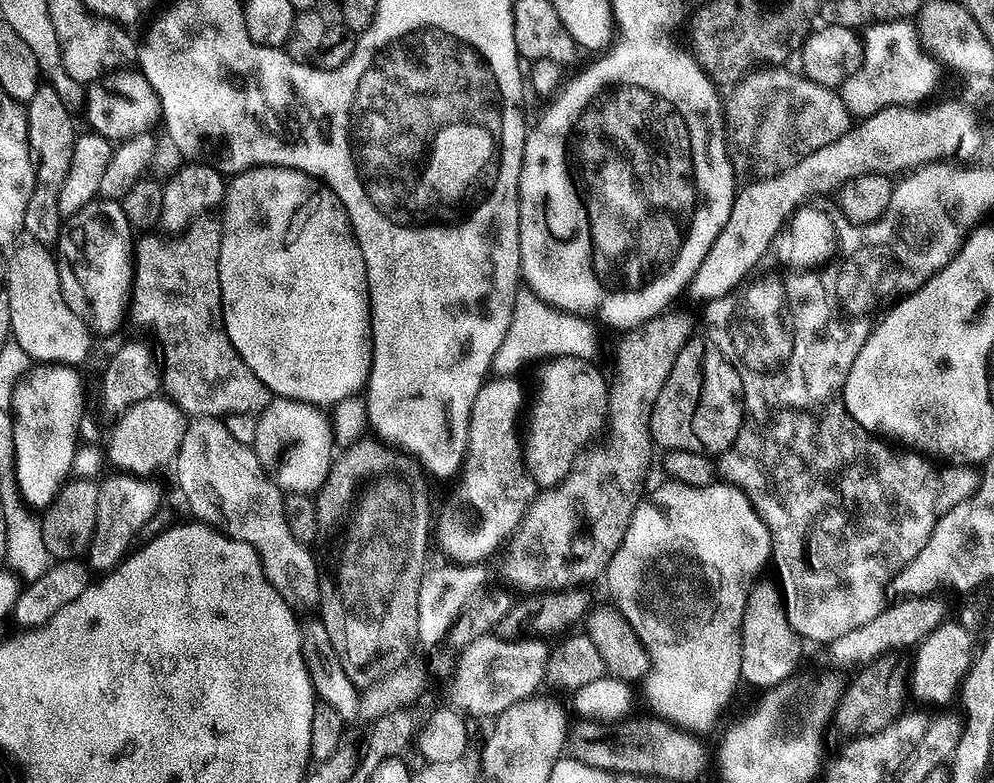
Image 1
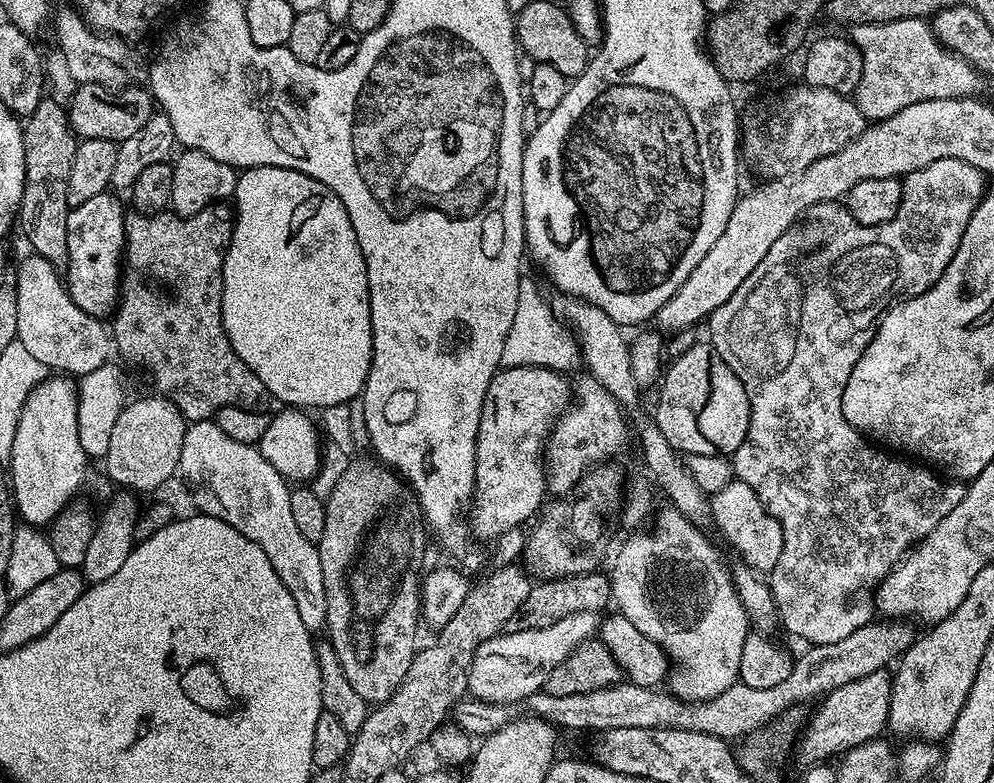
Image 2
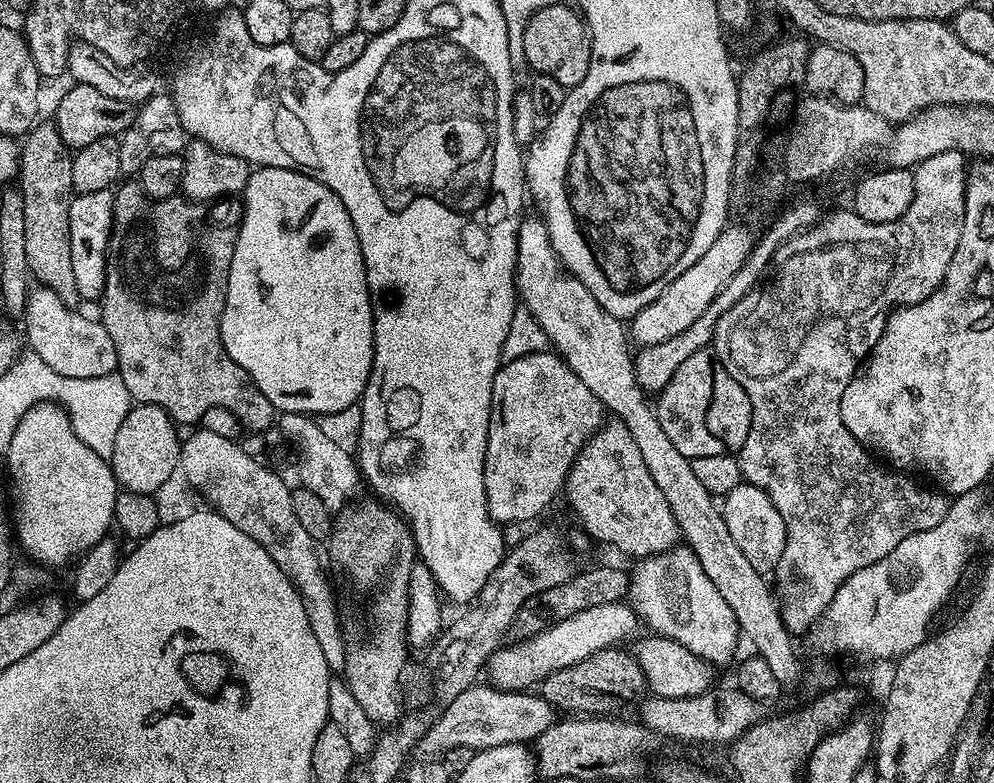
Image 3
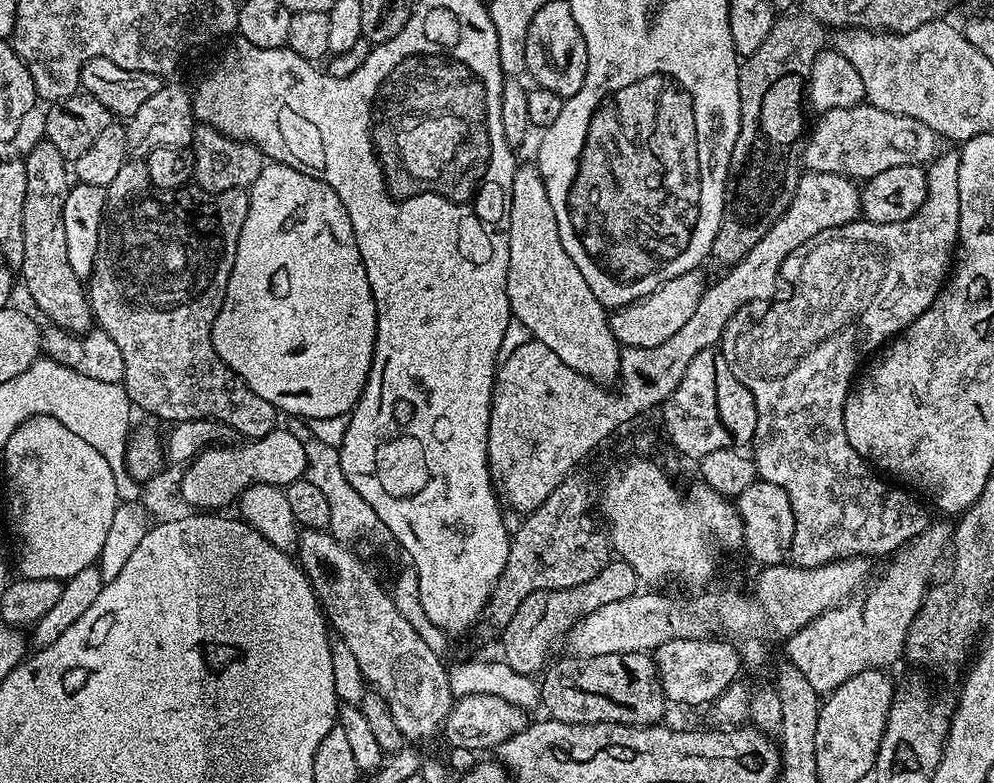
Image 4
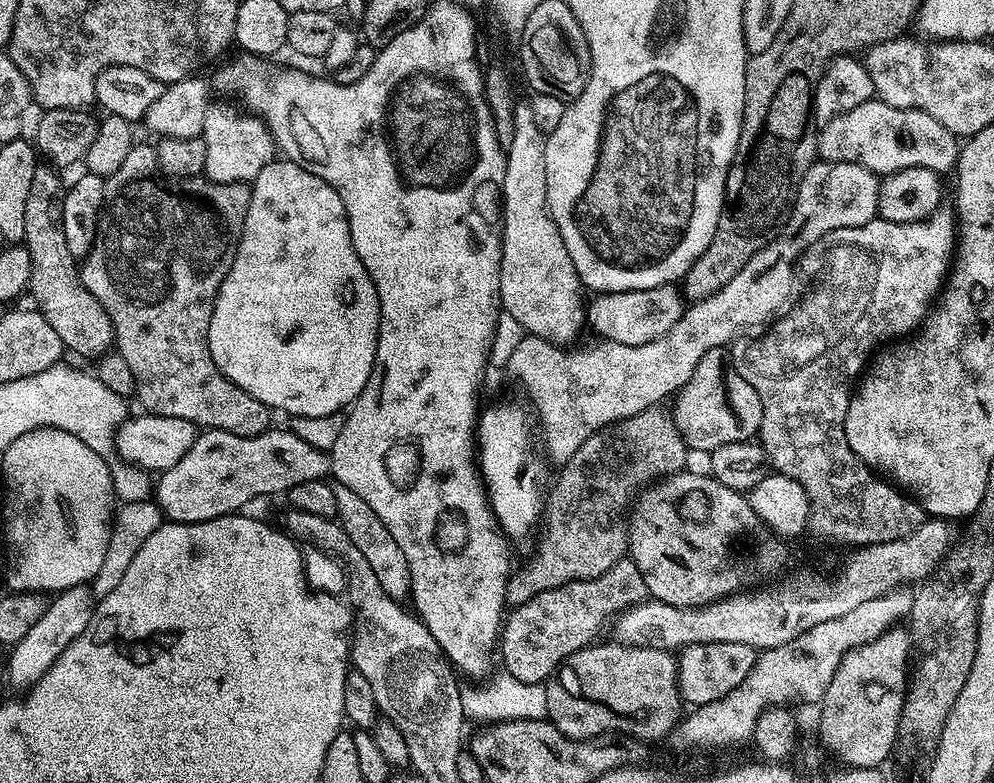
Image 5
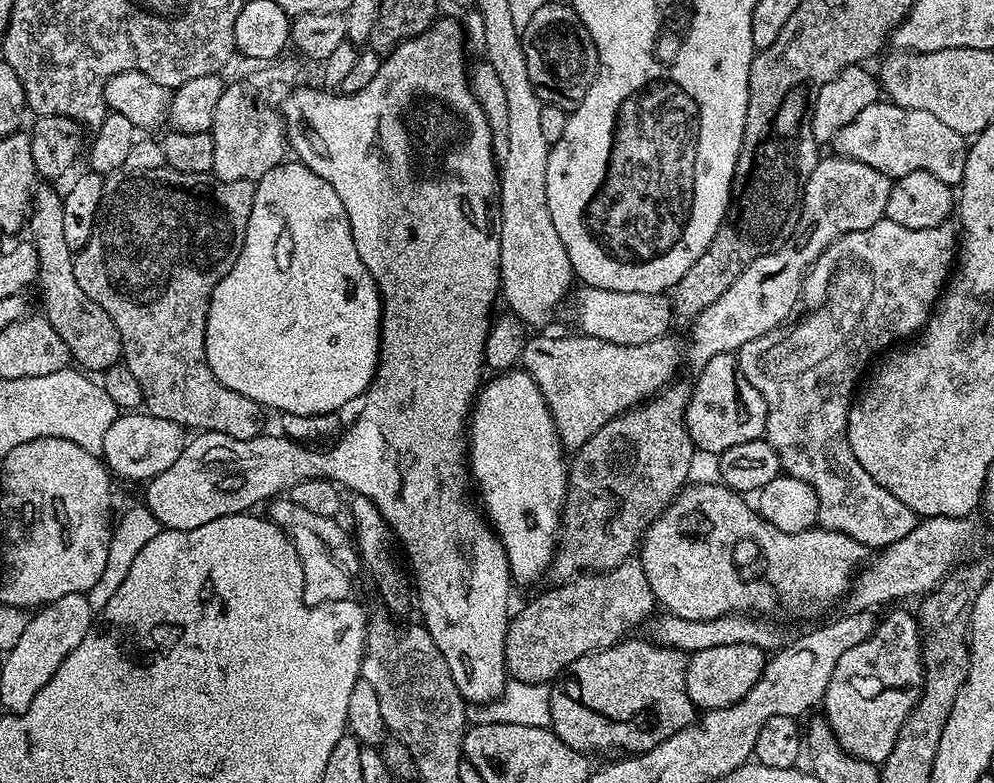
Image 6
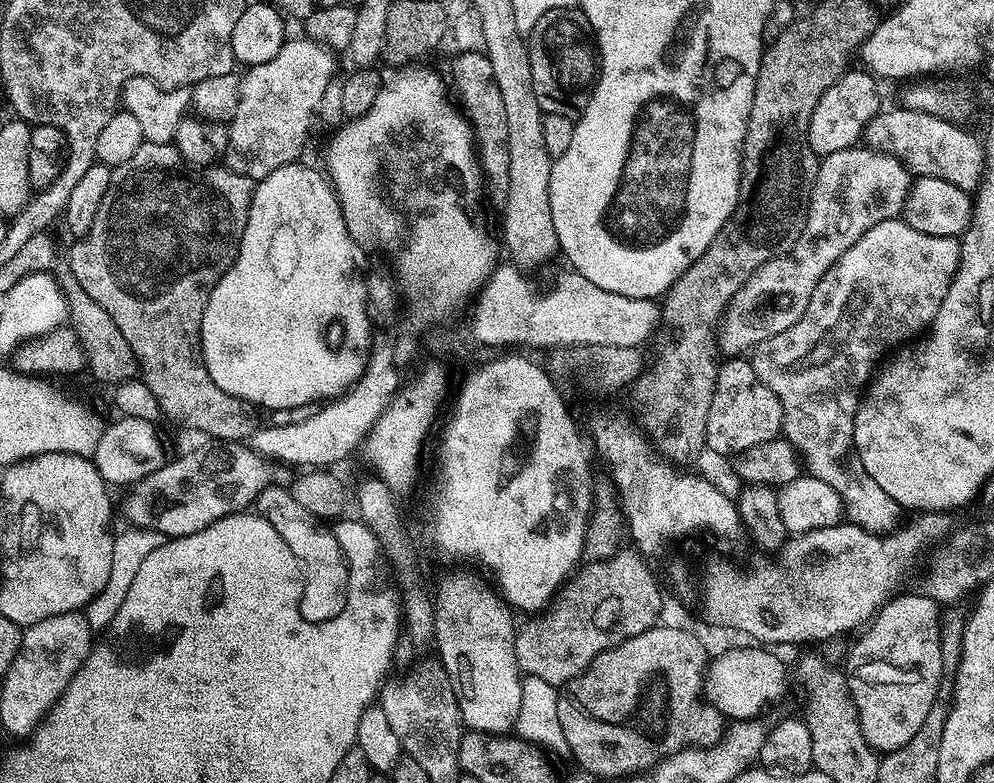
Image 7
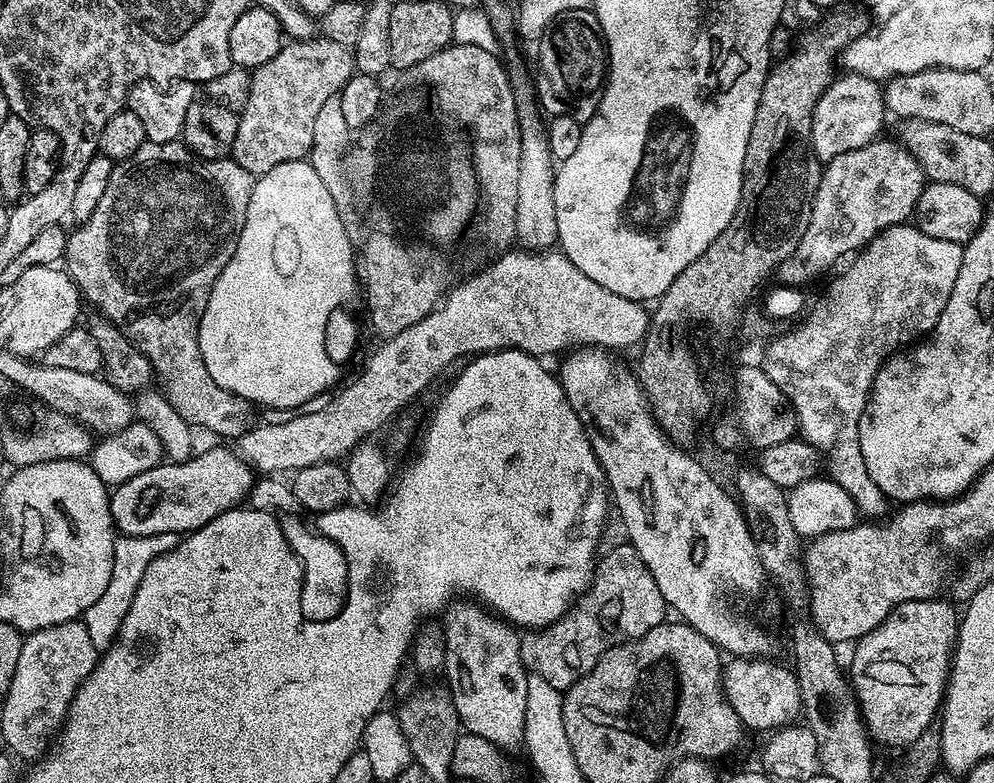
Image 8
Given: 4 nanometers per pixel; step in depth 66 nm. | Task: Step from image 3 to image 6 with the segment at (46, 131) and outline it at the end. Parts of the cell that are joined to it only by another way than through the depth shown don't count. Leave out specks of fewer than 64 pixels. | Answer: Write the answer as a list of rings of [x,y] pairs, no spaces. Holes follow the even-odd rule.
[[[37,187],[32,193],[32,208],[28,219],[28,234],[31,234],[30,242],[34,250],[38,250],[38,274],[36,284],[40,288],[40,300],[44,303],[43,315],[58,332],[58,336],[66,342],[69,348],[71,359],[75,361],[81,369],[87,370],[92,374],[102,374],[110,366],[121,363],[122,353],[120,350],[120,335],[106,310],[94,298],[86,295],[86,290],[78,286],[78,278],[74,278],[74,262],[72,261],[74,249],[66,246],[66,233],[62,227],[62,214],[64,213],[64,198],[58,191],[52,188]]]

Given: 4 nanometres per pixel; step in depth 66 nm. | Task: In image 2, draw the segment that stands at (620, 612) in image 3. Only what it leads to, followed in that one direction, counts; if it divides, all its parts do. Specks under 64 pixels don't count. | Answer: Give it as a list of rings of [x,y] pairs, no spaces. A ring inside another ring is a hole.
[[[595,611],[579,612],[573,616],[562,618],[546,628],[534,630],[522,630],[521,632],[505,631],[499,636],[482,642],[482,646],[476,648],[472,656],[472,664],[468,668],[467,695],[473,700],[480,700],[484,704],[499,704],[501,706],[513,706],[519,702],[527,701],[528,697],[543,689],[546,678],[558,662],[562,662],[584,640],[591,640],[598,632],[598,616]]]

